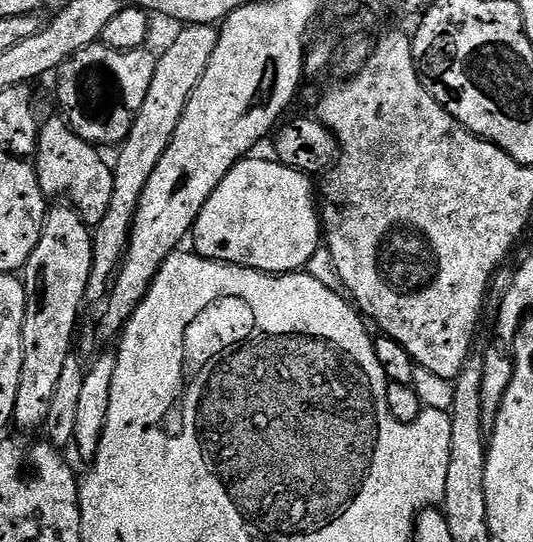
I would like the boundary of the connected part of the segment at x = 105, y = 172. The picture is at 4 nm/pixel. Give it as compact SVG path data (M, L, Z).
M60 116L47 120L37 136L35 168L39 187L49 199L64 199L76 209L86 225L95 227L107 215L113 190L113 170L110 162L100 157L98 146L90 145L69 128L68 121Z

